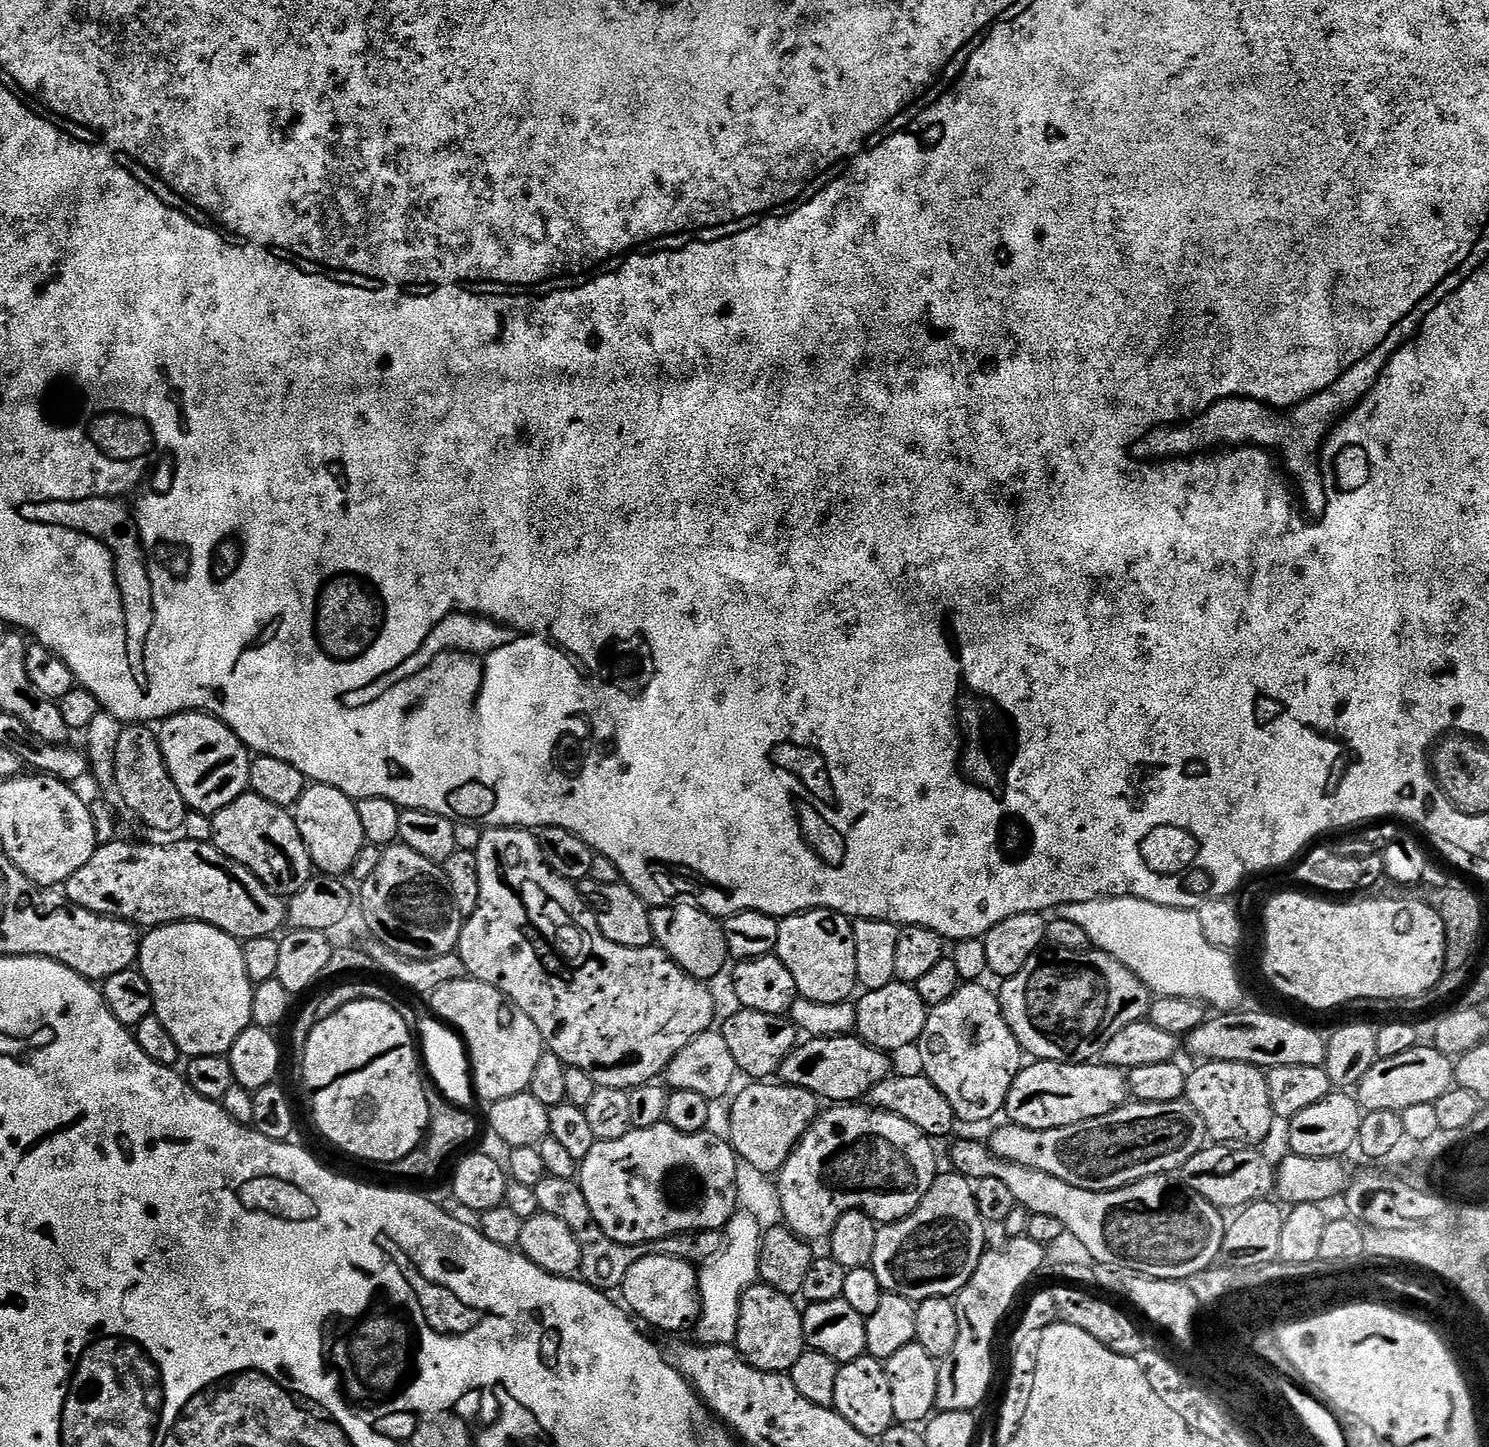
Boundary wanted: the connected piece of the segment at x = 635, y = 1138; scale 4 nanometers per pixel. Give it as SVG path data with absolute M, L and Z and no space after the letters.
M667 1122L658 1126L646 1126L645 1128L633 1128L622 1138L613 1140L597 1140L594 1150L586 1154L584 1160L578 1164L578 1183L582 1194L586 1194L586 1206L590 1206L590 1214L594 1214L594 1222L611 1240L619 1244L647 1244L649 1240L661 1240L667 1236L677 1236L683 1232L701 1232L702 1230L723 1230L727 1228L729 1220L738 1211L736 1199L736 1166L738 1157L731 1143L722 1137L715 1137L707 1130L686 1134L674 1130Z

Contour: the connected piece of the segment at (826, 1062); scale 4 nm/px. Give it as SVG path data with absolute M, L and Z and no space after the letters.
M859 1035L851 1036L817 1036L797 1043L796 1047L782 1062L778 1076L783 1083L810 1090L821 1101L833 1105L860 1102L878 1082L893 1075L893 1057L880 1051L872 1044L867 1044Z

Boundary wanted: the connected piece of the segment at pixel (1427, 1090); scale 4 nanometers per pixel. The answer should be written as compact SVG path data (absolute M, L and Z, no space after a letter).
M1417 1046L1406 1050L1402 1054L1393 1056L1382 1056L1377 1059L1370 1070L1359 1082L1354 1095L1364 1112L1373 1112L1374 1110L1394 1110L1400 1113L1406 1110L1406 1106L1415 1106L1418 1102L1430 1102L1435 1104L1436 1100L1442 1098L1444 1094L1454 1087L1454 1060L1451 1056L1444 1056L1438 1049L1431 1046Z

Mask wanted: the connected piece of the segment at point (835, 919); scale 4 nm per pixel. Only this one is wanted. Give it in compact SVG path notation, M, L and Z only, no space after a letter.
M810 908L797 916L786 916L780 920L778 946L774 955L790 970L794 978L797 993L810 1002L823 1004L843 1004L853 999L852 991L857 991L856 975L858 974L858 957L854 950L853 921L841 912L829 908Z

